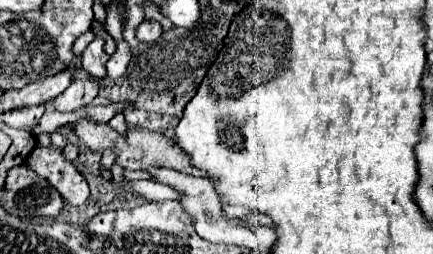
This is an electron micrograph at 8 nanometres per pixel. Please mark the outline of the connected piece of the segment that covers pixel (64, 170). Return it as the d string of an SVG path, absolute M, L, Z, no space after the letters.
M35 148L29 154L31 170L45 176L47 182L73 206L81 206L89 198L89 186L77 168L61 156L57 148Z

